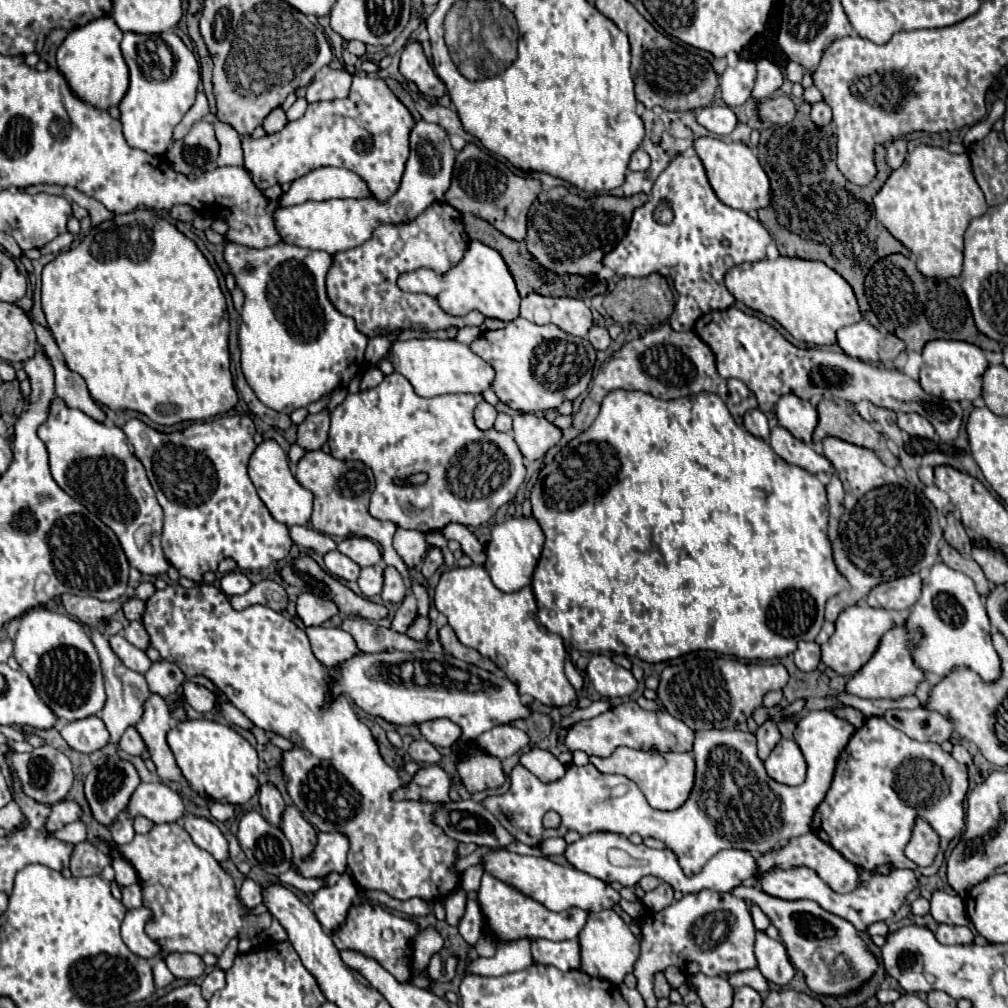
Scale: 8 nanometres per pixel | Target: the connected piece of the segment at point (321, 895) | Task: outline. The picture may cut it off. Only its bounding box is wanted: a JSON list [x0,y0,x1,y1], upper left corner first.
[312,874,358,932]

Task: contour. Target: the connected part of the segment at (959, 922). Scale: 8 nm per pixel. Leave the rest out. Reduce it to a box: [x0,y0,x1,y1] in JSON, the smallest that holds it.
[930,890,970,926]

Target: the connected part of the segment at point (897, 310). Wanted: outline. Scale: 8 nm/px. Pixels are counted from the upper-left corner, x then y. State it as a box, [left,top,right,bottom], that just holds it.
[866,254,1000,352]

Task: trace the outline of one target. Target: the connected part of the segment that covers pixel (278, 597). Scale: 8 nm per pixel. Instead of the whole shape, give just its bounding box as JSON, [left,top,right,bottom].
[230,580,288,612]

